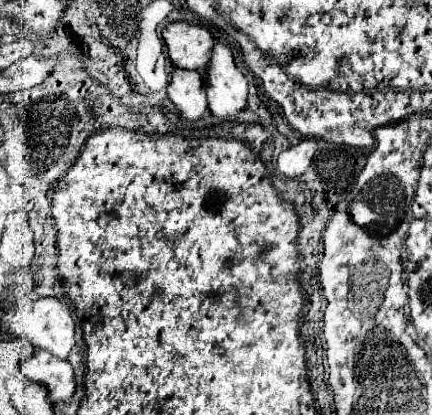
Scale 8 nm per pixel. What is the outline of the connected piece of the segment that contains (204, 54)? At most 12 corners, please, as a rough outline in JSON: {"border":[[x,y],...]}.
{"border":[[168,23],[162,31],[180,69],[204,73],[214,37],[206,27]]}

